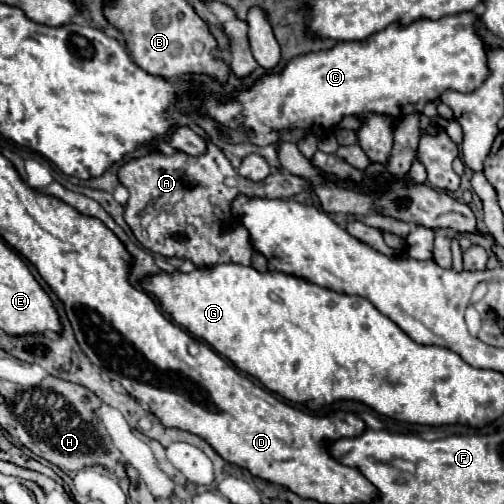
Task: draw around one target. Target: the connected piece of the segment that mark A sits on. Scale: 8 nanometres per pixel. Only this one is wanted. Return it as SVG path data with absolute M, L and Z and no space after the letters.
M208 139L206 153L196 157L176 151L174 155L148 153L130 159L118 169L118 179L130 195L124 205L124 219L134 237L152 253L164 257L176 255L204 269L232 261L254 267L260 273L268 271L268 261L252 247L246 227L236 223L228 231L222 229L222 223L232 223L232 201L238 195L246 195L248 199L288 199L308 185L306 179L284 171L274 171L268 179L252 183L250 179L240 177L226 155Z

